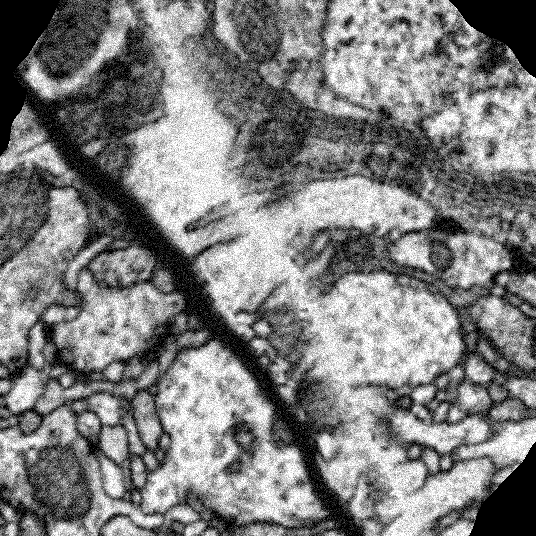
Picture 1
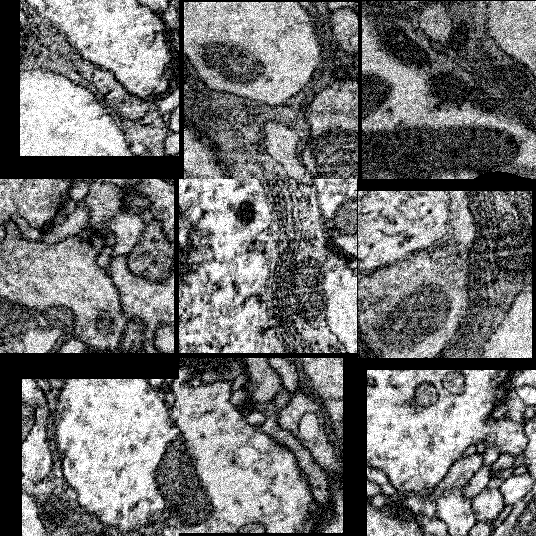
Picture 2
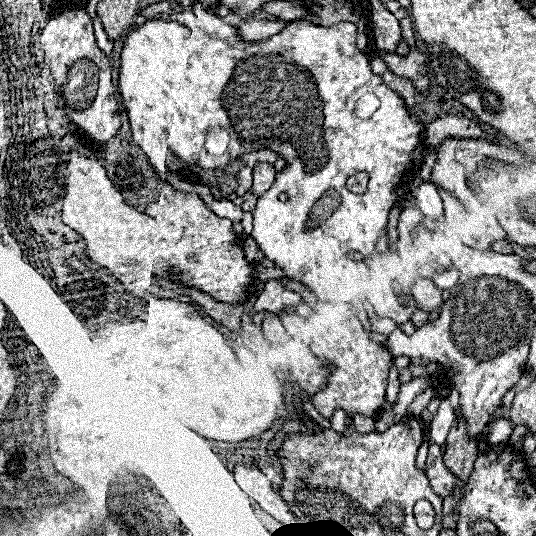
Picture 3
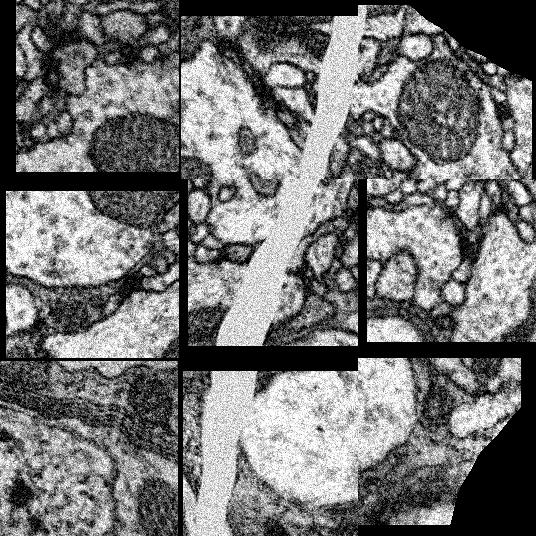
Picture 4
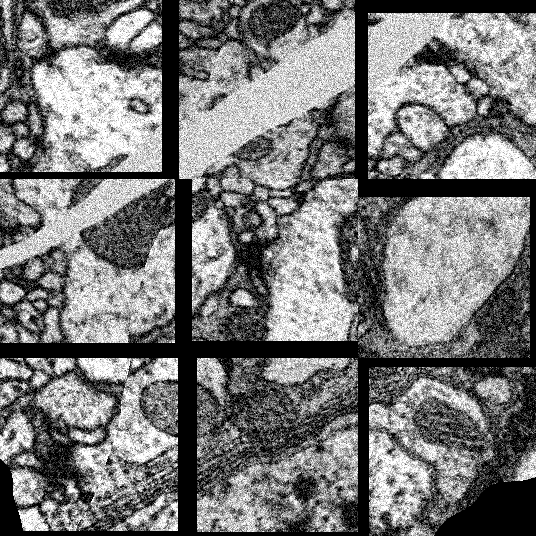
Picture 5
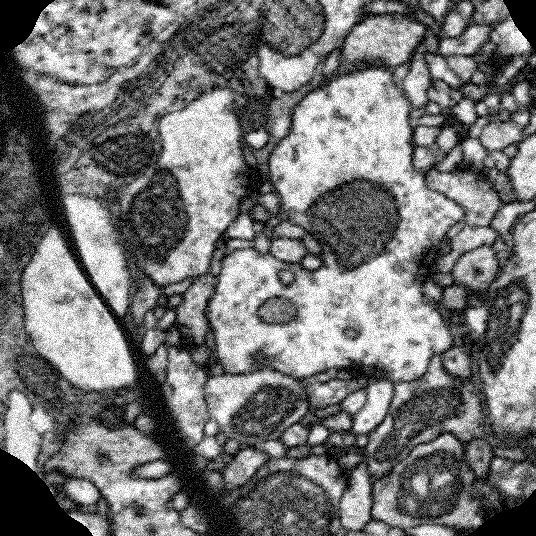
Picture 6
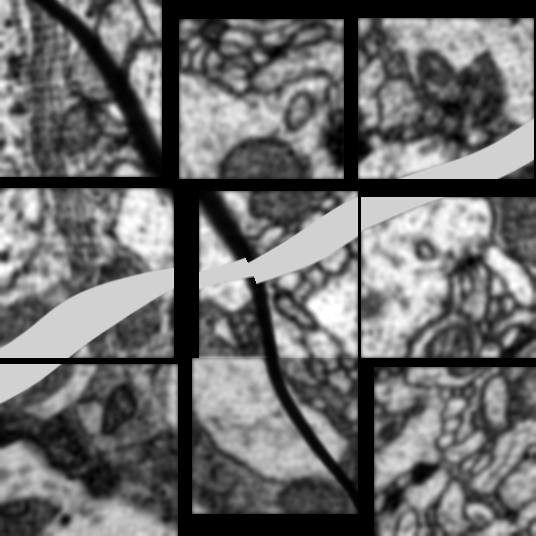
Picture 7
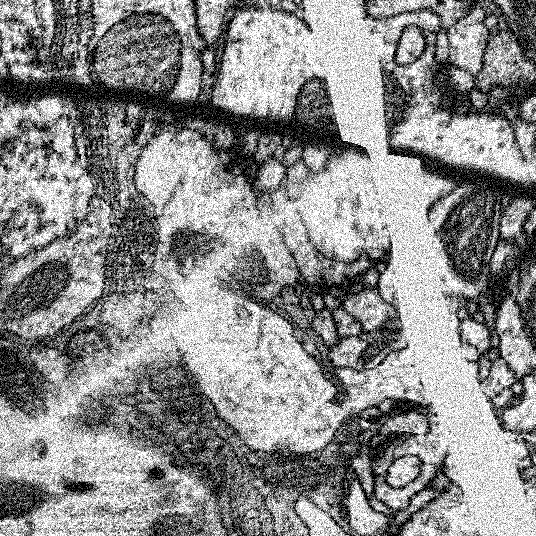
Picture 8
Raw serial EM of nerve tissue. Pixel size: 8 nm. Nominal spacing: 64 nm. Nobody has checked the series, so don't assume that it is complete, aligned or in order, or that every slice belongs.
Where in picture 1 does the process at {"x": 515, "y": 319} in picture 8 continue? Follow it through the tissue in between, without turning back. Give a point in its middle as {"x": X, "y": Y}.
{"x": 113, "y": 441}

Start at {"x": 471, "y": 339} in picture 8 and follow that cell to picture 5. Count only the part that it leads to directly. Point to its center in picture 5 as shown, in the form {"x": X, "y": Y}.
{"x": 314, "y": 14}

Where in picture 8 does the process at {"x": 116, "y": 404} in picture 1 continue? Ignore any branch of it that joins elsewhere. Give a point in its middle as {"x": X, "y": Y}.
{"x": 457, "y": 249}

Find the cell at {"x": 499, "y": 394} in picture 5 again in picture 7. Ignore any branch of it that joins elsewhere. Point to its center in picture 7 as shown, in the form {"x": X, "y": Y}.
{"x": 92, "y": 414}

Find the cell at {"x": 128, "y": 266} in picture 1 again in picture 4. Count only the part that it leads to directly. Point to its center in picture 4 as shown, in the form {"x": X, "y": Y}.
{"x": 398, "y": 279}

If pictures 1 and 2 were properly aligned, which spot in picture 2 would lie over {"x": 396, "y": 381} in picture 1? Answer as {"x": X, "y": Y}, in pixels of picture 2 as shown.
{"x": 151, "y": 405}

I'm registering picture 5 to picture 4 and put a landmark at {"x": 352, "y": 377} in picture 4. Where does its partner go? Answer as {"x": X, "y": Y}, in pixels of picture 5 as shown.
{"x": 429, "y": 211}

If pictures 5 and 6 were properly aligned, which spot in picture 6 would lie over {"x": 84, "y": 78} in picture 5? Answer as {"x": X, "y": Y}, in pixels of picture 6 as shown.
{"x": 400, "y": 344}

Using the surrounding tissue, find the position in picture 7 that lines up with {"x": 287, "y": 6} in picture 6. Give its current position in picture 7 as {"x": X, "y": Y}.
{"x": 83, "y": 62}

